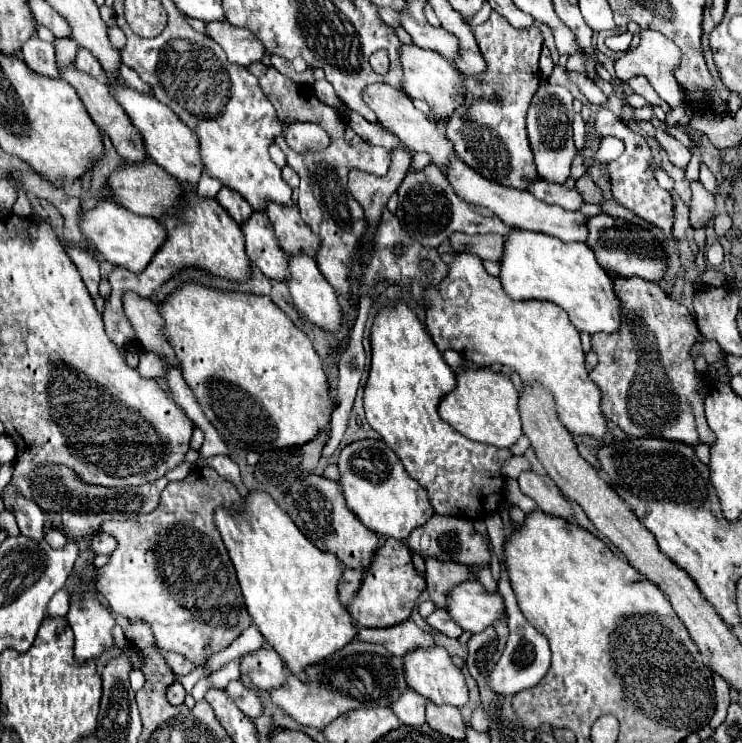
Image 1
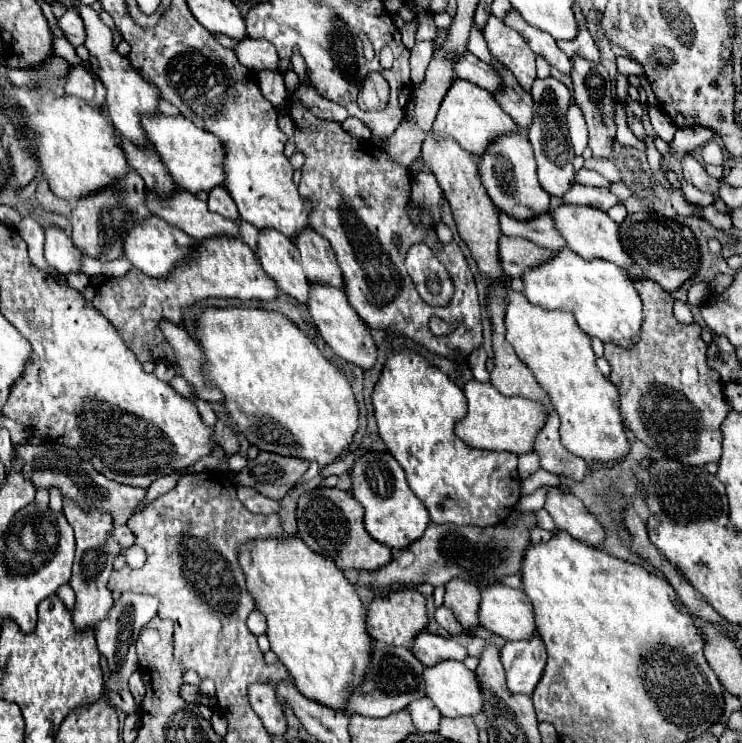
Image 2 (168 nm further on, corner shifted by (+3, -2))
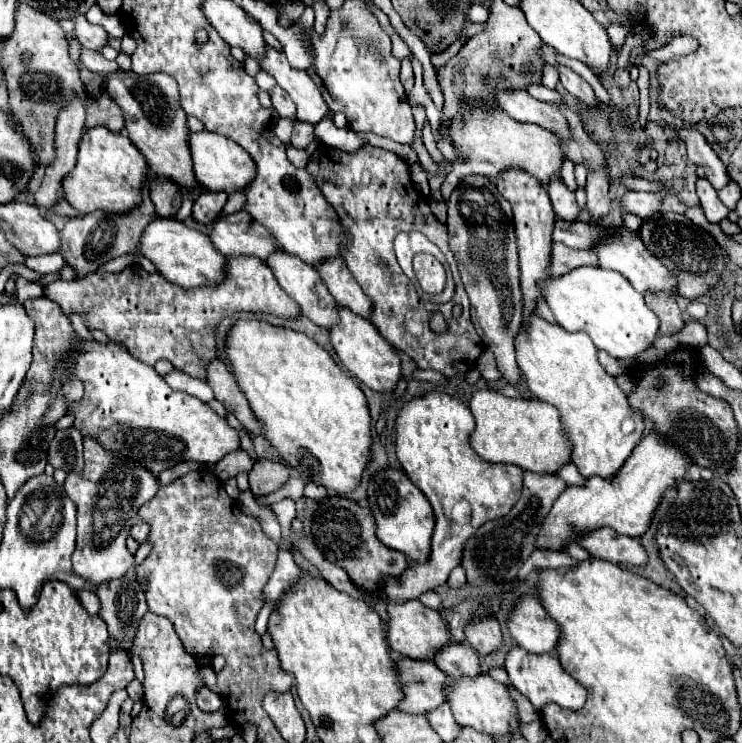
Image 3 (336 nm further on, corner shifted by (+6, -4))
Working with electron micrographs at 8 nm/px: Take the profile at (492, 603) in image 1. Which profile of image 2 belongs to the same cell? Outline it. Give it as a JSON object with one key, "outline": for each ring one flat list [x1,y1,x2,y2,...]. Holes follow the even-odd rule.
{"outline":[[505,585,481,589,477,617,487,631,503,637,505,641,519,641,535,635,533,609,521,589]]}

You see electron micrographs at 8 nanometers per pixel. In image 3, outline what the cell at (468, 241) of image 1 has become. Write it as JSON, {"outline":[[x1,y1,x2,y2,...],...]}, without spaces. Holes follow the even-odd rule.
{"outline":[[554,243,552,245,552,267,550,273,552,277,560,277,566,275,568,271,576,269,576,267,598,267,596,263,596,255,592,255,590,251,576,251,566,247,564,243]]}

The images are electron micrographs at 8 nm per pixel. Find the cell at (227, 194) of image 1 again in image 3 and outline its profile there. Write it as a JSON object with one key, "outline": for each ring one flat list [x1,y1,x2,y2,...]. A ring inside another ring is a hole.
{"outline":[[202,191,196,199,194,199,194,207,192,207,192,219,198,223,210,223,214,217,218,217,218,213,222,211,222,207,226,205,228,195,224,191]]}

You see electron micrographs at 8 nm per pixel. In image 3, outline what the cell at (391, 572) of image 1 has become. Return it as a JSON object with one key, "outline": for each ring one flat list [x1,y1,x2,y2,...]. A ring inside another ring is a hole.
{"outline":[[404,601,404,605,388,605,390,621,388,621,388,643,394,651,404,657,412,657,418,661,432,659,432,651,446,647,450,643,450,635,446,623,442,621,440,613,422,605,420,601]]}

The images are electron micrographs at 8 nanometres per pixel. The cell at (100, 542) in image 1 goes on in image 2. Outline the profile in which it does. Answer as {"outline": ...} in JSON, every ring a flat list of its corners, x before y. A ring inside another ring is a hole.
{"outline":[[121,525,121,527,113,529,111,539,113,539,113,541,117,541,117,543,121,545,121,549,127,549,127,547,131,547,131,545,135,543,135,537,133,537,133,533,129,531,129,527,127,527,127,525]]}

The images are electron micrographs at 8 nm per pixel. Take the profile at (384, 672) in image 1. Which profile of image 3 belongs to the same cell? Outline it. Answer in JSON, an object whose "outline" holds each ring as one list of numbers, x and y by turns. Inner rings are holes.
{"outline":[[398,657,396,669,406,695,406,699,398,705,400,711,428,713,446,701,444,687,448,687,452,679,444,675,444,671,440,671,432,661]]}

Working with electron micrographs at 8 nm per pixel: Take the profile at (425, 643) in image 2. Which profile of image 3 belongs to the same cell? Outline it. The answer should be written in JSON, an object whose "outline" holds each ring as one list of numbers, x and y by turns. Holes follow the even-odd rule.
{"outline":[[448,643,434,655,434,663,448,675,456,677,478,677,482,675,478,653,462,643]]}

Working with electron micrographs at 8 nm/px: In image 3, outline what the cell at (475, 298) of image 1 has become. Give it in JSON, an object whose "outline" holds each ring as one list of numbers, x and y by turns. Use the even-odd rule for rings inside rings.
{"outline":[[534,315,528,327,522,329,516,337,516,359,532,395,538,401,550,403,560,411,564,427,572,441,572,463,578,467,578,471,586,479,592,475,598,475,602,479,614,479,620,467,630,457,634,445,638,445,642,439,644,415,630,407,626,393,616,385,616,377,608,375,602,369,602,365,598,363,598,349,590,343,588,335,584,335,582,331,568,333,560,325,552,325]]}

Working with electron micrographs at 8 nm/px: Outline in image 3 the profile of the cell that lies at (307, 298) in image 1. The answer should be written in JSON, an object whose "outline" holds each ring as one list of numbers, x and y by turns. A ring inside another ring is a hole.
{"outline":[[340,307,338,311,340,311,340,323,330,327,330,339,332,339,334,351,338,353,346,369,374,391,380,391,380,393,394,391,402,377,400,355,396,353,396,349,380,335,380,331,374,327,372,321,362,319,360,315,344,307]]}

